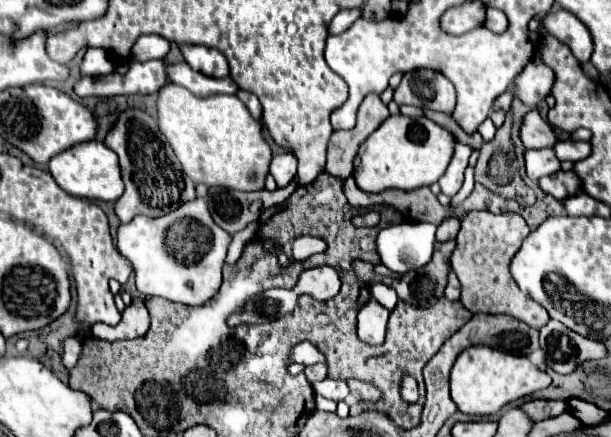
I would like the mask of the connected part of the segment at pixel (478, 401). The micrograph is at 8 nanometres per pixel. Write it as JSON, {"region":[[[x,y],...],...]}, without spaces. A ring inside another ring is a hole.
{"region":[[[471,346],[459,354],[451,370],[451,400],[463,414],[489,416],[499,412],[505,404],[543,390],[551,378],[533,366],[525,356],[513,356],[489,346]]]}

